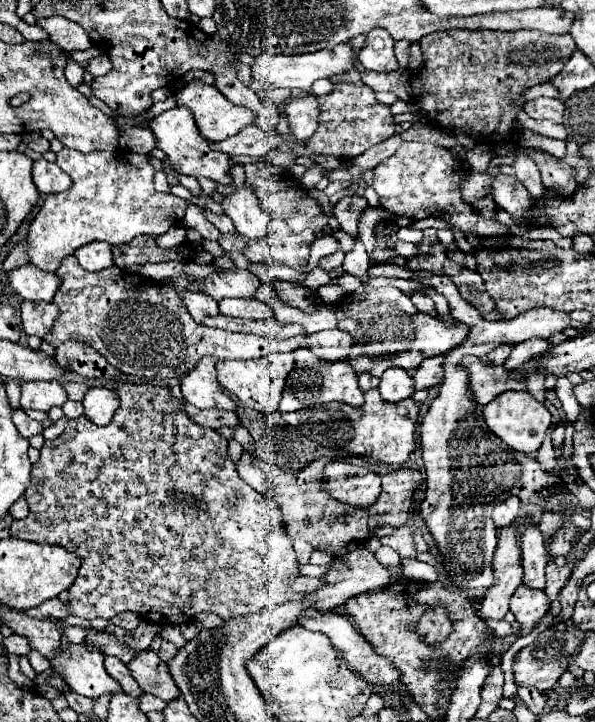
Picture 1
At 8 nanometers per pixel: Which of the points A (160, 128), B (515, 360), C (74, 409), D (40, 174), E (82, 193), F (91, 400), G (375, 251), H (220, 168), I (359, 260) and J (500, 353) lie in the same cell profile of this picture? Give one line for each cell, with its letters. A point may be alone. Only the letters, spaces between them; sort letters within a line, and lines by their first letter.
A H
B
C
D
E
F
G
I
J

